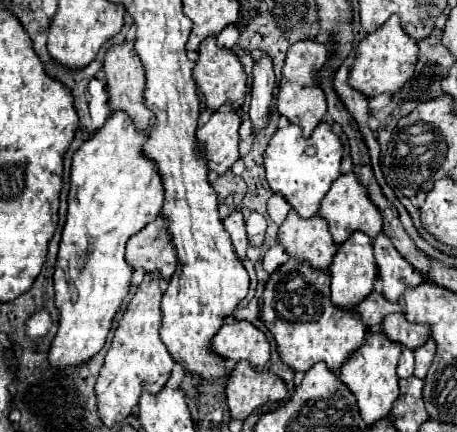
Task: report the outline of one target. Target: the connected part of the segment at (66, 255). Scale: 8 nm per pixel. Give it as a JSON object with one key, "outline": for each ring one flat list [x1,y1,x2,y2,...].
{"outline":[[113,111,105,125,101,129,97,129,93,133,93,137,89,135,85,139,85,143,75,151,73,155,73,165,71,165,71,189,69,189,69,209,67,209,67,223,63,227,63,239,61,239,61,247,59,247,59,255,57,255,57,263,55,263,55,275,53,275,53,281,55,281,55,305,59,309,59,331,51,343,51,349,49,349,49,361,51,365,55,367,67,367,67,365,79,365,83,361,87,361,89,357,93,357,103,345,105,345,105,339,113,327,113,319,117,315,117,311,121,309,121,303,123,299,127,297,129,293,129,287,131,287,131,277,133,277,133,267,125,261,125,243,131,235,135,235,137,231,141,231,141,227,145,227,147,223,155,221,163,209,163,199,165,199,165,191,163,191,163,179,161,179,161,173,155,165,153,159,149,159,147,155,143,155,143,145,149,137,149,131,151,131,151,125,155,125,155,119,149,123,149,127,145,129,137,129,135,123,131,121,131,117,125,113,125,111]]}

